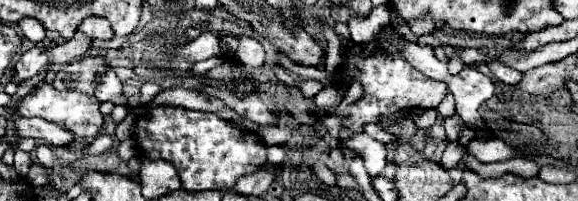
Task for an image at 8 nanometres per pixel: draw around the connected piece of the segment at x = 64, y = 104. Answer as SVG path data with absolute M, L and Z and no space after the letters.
M38 83L32 97L26 97L18 105L18 115L22 117L42 117L46 121L52 121L56 125L64 125L70 131L74 131L82 139L94 139L102 127L102 113L100 113L100 101L90 93L70 91L70 93L58 93L48 83Z

